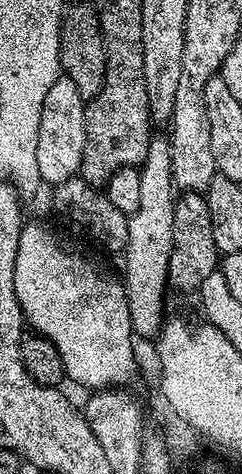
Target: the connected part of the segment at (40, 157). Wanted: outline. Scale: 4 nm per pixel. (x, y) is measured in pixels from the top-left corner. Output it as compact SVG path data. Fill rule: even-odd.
M60 75L59 80L53 82L49 94L45 94L45 106L41 106L41 126L37 130L37 170L42 183L54 186L79 176L85 150L86 109L87 104L68 76Z

